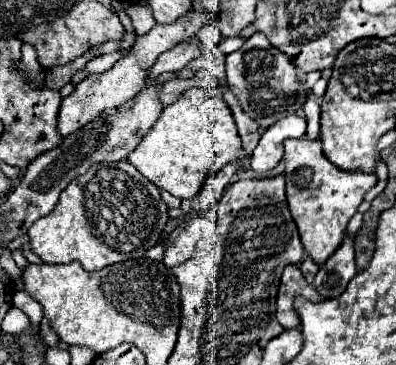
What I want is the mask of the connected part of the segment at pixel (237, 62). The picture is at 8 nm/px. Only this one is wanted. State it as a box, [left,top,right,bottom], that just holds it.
[226,32,308,128]

